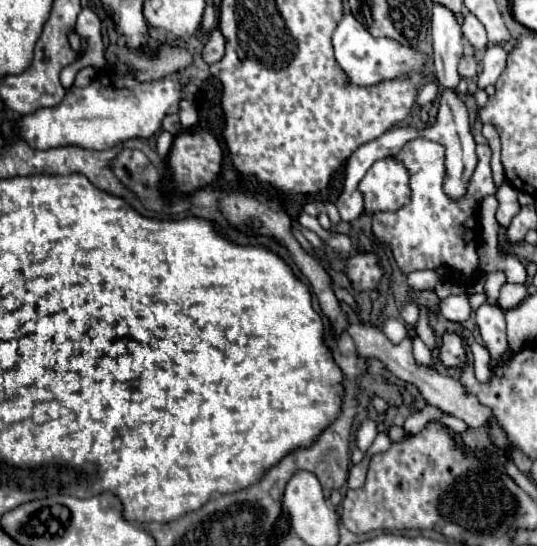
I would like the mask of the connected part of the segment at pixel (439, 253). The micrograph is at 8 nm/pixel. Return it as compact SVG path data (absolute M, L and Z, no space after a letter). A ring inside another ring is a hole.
M417 138L407 142L401 152L395 156L403 166L407 166L409 178L409 190L411 198L405 206L401 206L395 212L379 212L373 214L373 234L387 242L393 250L393 258L397 266L409 274L413 270L435 270L439 266L451 268L451 274L461 280L469 282L477 272L477 246L481 244L479 234L479 202L487 194L495 194L495 184L491 180L491 148L487 144L477 146L477 168L471 178L471 186L467 190L467 196L459 202L451 202L443 192L443 180L445 180L445 150L441 144Z

